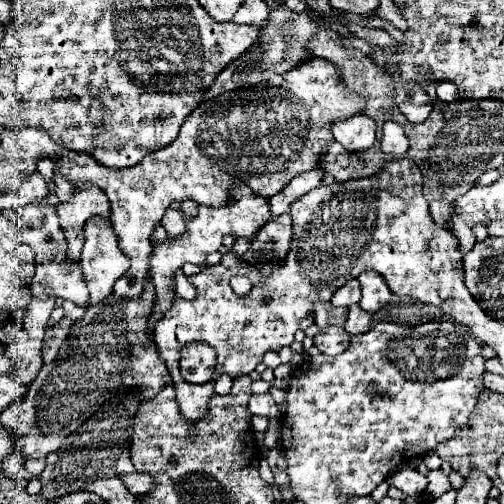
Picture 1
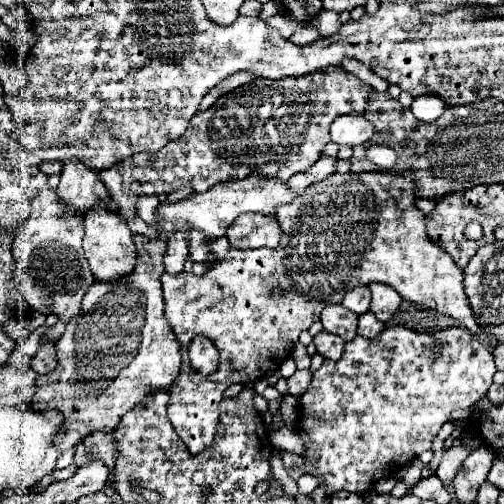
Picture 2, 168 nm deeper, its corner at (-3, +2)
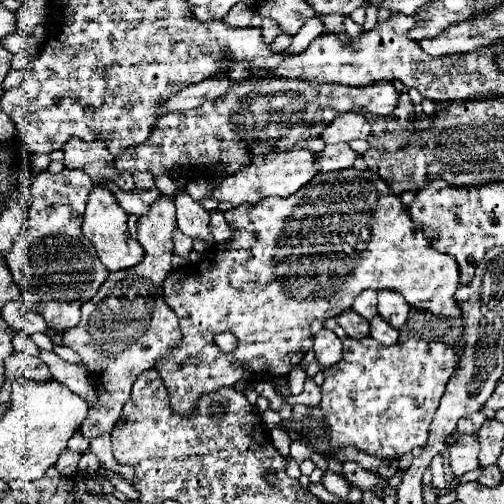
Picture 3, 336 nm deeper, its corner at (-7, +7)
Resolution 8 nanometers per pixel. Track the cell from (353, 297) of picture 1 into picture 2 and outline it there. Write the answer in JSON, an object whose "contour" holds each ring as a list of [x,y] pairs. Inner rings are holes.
{"contour":[[[366,286],[352,288],[352,290],[344,296],[342,304],[344,304],[348,310],[352,310],[354,314],[364,314],[364,312],[368,312],[368,306],[370,306],[370,290],[368,290]]]}

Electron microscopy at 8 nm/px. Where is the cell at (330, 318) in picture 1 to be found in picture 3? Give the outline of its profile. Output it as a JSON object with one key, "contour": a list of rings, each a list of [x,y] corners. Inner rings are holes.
{"contour":[[[352,309],[344,311],[340,317],[336,317],[336,321],[346,331],[346,335],[352,337],[352,339],[364,339],[364,337],[370,335],[368,321],[364,321],[364,317],[356,315]]]}

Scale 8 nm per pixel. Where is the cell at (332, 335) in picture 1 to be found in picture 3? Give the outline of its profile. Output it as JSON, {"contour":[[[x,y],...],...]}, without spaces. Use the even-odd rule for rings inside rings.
{"contour":[[[322,329],[320,333],[314,335],[312,349],[320,369],[330,369],[342,359],[342,341],[330,329]]]}

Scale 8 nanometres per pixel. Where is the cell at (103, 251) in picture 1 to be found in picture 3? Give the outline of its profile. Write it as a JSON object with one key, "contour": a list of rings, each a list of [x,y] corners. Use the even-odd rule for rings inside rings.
{"contour":[[[96,185],[90,191],[88,205],[86,205],[86,215],[84,215],[84,225],[82,225],[82,235],[94,245],[102,265],[108,271],[124,271],[136,267],[144,259],[144,249],[140,247],[138,241],[134,241],[128,233],[128,213],[118,205],[114,193],[104,187]]]}

